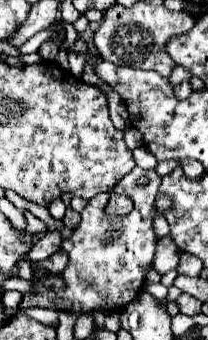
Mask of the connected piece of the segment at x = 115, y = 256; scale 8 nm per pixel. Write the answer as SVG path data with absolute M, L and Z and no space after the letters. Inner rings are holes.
M135 167L127 177L119 181L115 191L119 195L127 195L133 201L133 211L127 217L107 217L105 205L109 201L107 193L99 193L93 197L87 207L81 211L81 223L73 229L71 239L61 243L61 249L69 253L69 263L63 271L65 289L49 291L39 281L31 281L37 289L35 295L25 295L19 305L19 311L25 307L51 307L51 309L65 309L75 315L93 313L93 311L119 311L127 307L143 289L147 269L153 265L153 255L157 247L157 235L153 233L153 219L155 219L155 195L159 193L161 177L149 169ZM147 175L149 183L143 189L137 189L135 181Z

